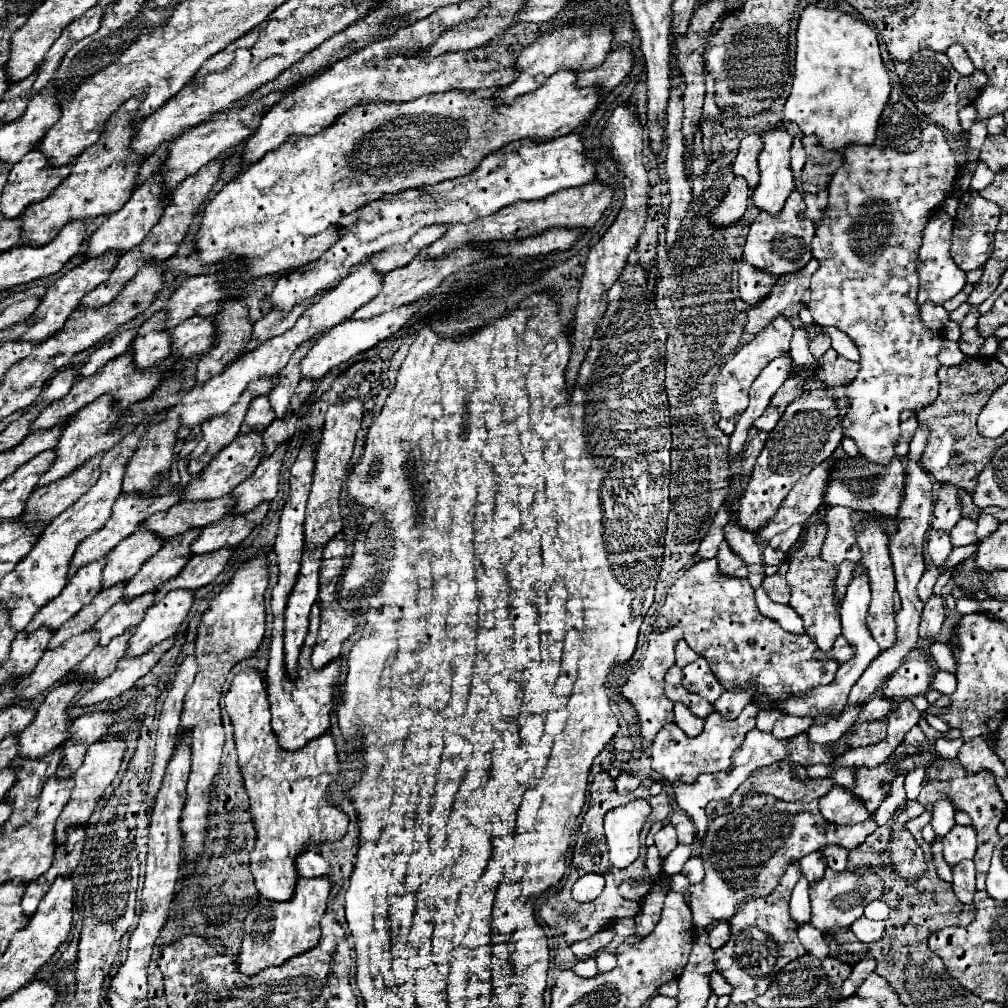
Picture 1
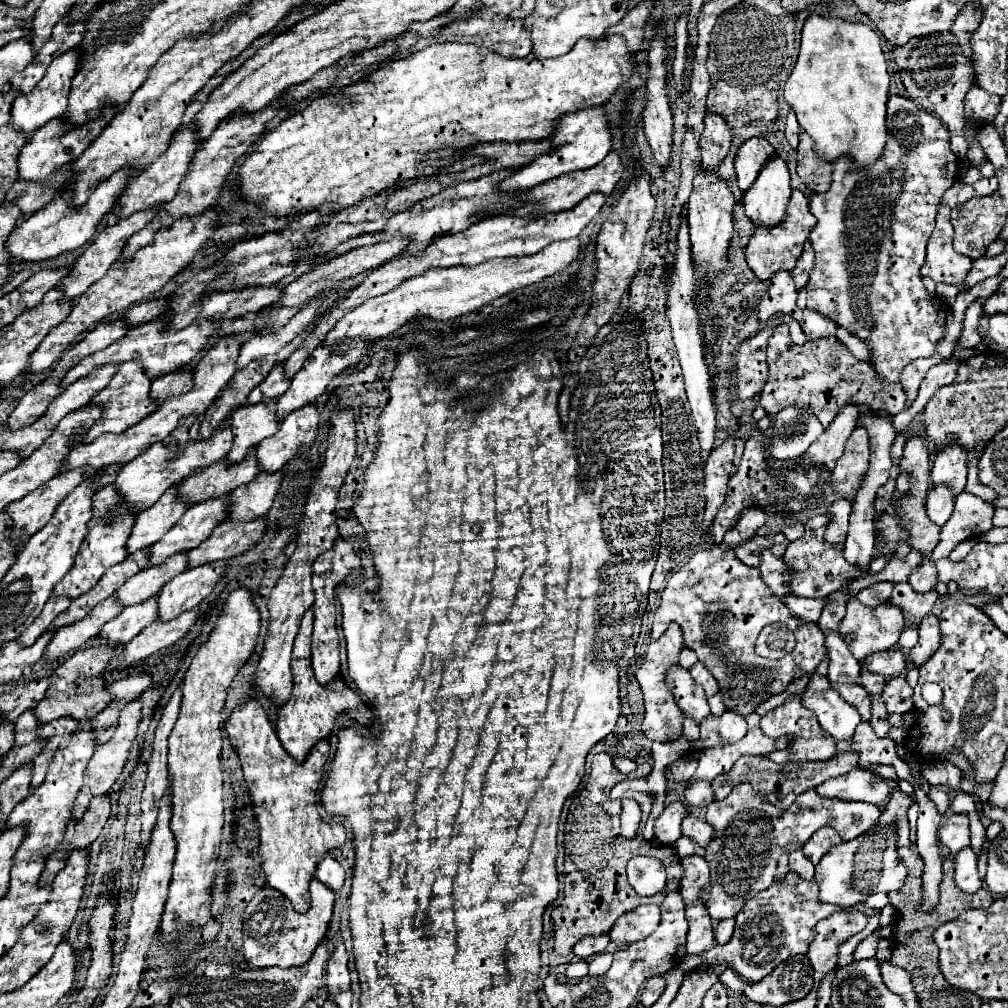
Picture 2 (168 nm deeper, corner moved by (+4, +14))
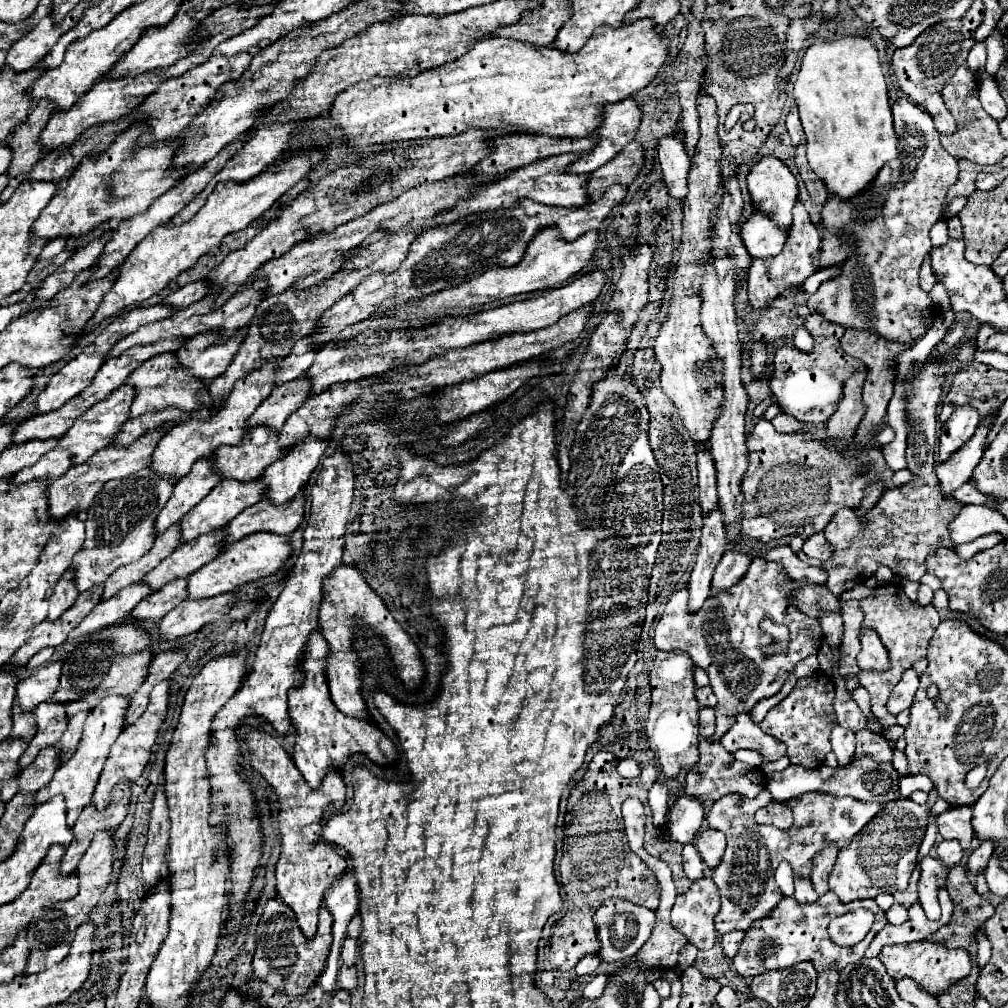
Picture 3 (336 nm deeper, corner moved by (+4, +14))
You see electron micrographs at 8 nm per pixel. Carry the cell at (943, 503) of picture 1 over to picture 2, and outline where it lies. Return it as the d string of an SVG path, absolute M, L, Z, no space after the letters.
M950 443L942 451L936 453L932 471L934 485L946 485L952 495L960 495L966 485L966 453L958 445Z

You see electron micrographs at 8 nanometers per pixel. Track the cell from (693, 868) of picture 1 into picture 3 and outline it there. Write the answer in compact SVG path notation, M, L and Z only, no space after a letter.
M712 879L694 881L690 891L676 897L672 909L672 925L688 937L698 949L710 949L716 943L714 917L720 909L720 895Z

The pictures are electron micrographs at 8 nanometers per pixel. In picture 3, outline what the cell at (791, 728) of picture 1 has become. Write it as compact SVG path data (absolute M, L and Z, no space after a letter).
M812 673L808 677L798 679L792 693L772 707L760 727L782 741L788 747L788 757L794 765L802 765L806 769L816 769L824 763L824 757L832 751L830 749L830 725L836 721L834 713L834 679L826 673Z

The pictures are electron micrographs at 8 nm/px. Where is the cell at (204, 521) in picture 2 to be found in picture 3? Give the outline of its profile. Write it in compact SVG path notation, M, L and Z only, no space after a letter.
M222 479L210 495L206 495L192 511L188 511L180 525L182 525L182 541L192 541L204 533L212 533L216 529L222 529L222 525L226 525L226 521L232 521L238 513L242 513L242 509L258 503L266 493L266 485L256 479L256 481L250 481L250 483L244 483L244 481L236 481L236 479Z

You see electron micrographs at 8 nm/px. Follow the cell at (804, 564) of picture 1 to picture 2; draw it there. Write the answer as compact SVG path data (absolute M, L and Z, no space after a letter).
M822 631L826 637L826 649L828 649L828 679L832 683L856 683L860 677L860 663L858 659L848 651L848 645L844 639L832 631Z

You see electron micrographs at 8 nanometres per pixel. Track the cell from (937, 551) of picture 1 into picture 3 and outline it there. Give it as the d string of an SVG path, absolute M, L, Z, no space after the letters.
M990 417L990 421L986 421L986 425L978 425L974 437L966 445L962 445L962 449L954 451L944 463L938 463L934 467L938 481L940 481L940 491L946 499L950 499L948 495L972 477L972 471L978 465L978 461L982 459L982 453L986 449L986 435L992 429L994 421L996 421L996 417Z

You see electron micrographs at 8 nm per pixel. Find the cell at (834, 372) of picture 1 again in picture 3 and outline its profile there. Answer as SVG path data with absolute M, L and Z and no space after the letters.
M816 337L814 351L802 353L796 347L780 345L774 353L774 375L770 379L770 389L774 401L782 407L784 413L796 417L804 423L824 423L828 421L842 399L844 381L852 375L852 371L866 371L866 365L848 353L842 351L840 341L836 337Z

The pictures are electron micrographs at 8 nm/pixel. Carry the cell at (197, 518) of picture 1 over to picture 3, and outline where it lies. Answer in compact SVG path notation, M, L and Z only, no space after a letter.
M258 425L250 429L238 445L216 449L214 467L222 477L254 481L268 465L282 459L286 453L288 449L278 449L278 431Z

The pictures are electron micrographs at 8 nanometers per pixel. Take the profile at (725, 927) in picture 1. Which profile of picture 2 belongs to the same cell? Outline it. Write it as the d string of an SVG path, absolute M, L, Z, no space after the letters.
M726 919L726 921L720 921L714 929L714 935L720 943L726 943L730 937L732 937L732 929L734 929L734 919Z

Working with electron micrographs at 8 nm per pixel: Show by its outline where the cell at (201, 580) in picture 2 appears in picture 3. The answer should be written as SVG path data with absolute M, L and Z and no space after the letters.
M264 531L246 535L246 537L242 537L242 541L236 541L234 545L230 545L230 549L226 549L226 553L220 553L214 561L210 561L208 565L204 565L202 569L194 571L188 577L190 599L194 599L194 601L208 599L208 597L214 597L220 593L236 591L244 583L276 575L282 569L282 565L288 561L290 555L292 555L290 535L274 535L274 533L264 533Z

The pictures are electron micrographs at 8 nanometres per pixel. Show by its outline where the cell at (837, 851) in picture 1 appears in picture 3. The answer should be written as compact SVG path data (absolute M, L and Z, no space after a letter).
M830 845L826 849L822 849L822 853L814 859L814 871L812 871L812 885L816 889L818 895L828 893L828 885L826 885L826 877L830 875L830 869L834 867L834 861L838 857L838 849L836 845Z

